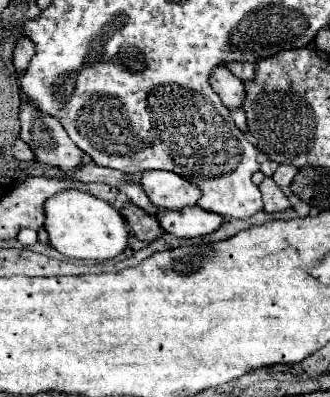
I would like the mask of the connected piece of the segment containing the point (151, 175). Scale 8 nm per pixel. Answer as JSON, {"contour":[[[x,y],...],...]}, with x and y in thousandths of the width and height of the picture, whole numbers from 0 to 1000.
{"contour":[[[500,428],[433,433],[427,469],[482,524],[542,529],[561,519],[591,519],[609,499],[609,479],[530,433]]]}

